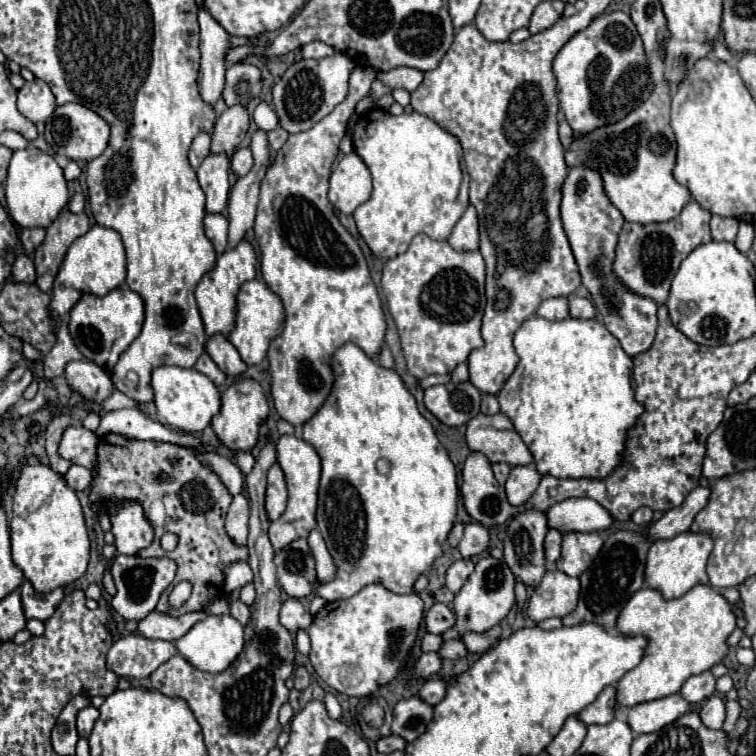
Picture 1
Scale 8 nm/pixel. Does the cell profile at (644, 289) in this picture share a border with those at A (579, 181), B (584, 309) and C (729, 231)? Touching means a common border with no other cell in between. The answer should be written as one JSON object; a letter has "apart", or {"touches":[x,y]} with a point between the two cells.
{"A":{"touches":[616,275]},"B":"apart","C":{"touches":[709,228]}}

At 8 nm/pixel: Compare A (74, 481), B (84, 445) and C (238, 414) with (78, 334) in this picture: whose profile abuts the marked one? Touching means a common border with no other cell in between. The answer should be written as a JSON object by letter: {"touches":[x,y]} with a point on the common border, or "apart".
{"A":"apart","B":"apart","C":"apart"}

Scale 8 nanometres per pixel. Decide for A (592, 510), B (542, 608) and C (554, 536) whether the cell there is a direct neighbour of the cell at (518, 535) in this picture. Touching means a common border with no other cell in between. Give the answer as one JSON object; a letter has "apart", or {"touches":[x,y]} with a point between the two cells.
{"A":{"touches":[546,520]},"B":{"touches":[541,579]},"C":{"touches":[544,548]}}

